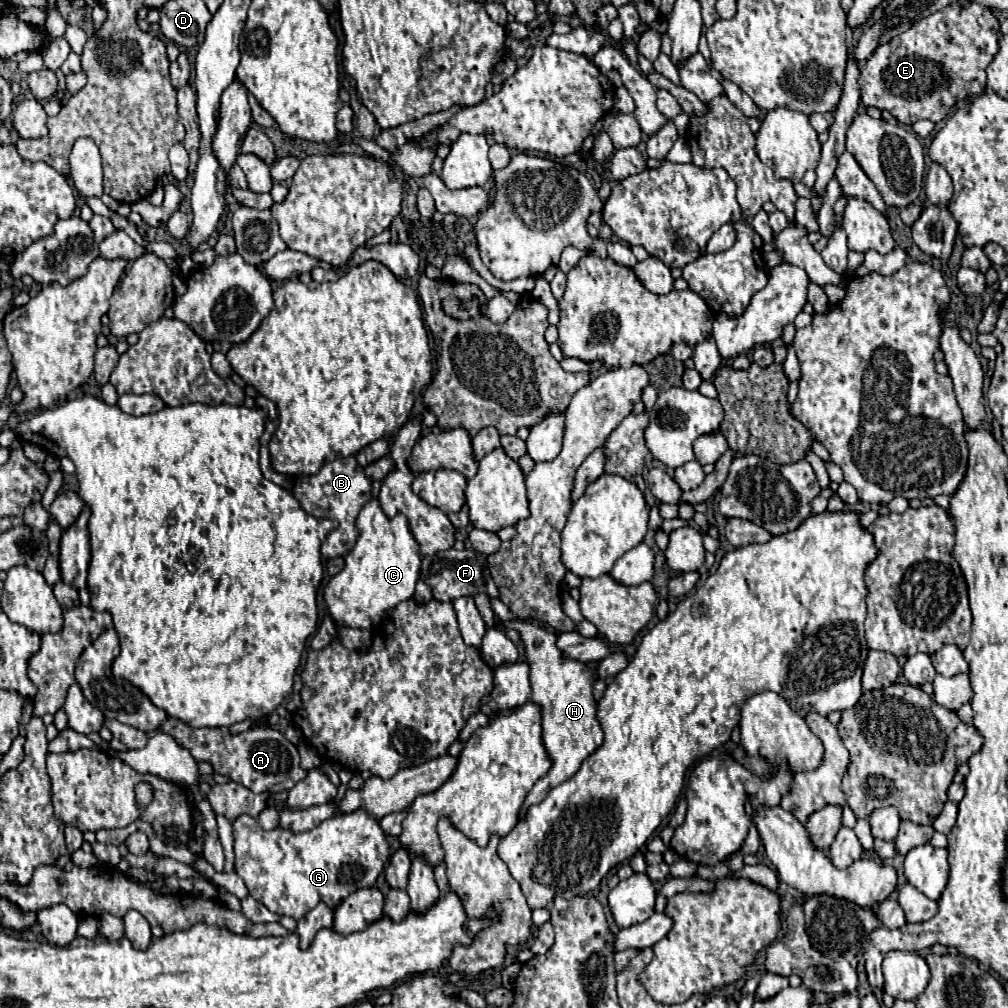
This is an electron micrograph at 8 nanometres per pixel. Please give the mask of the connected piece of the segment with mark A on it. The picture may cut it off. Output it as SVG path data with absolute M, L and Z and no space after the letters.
M166 719L166 723L158 729L170 733L182 747L190 749L196 761L212 763L214 771L220 775L228 775L232 781L242 783L254 793L280 793L292 789L298 781L302 781L308 771L300 767L300 755L296 747L280 733L268 727L250 729L246 733L230 735L228 729L210 729L210 727L190 727L178 719Z

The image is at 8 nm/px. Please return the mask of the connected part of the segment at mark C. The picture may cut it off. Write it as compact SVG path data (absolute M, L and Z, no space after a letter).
M372 499L364 509L360 511L356 519L356 529L358 529L358 539L352 551L346 555L346 567L334 575L328 585L324 587L324 603L328 607L330 617L334 619L336 627L354 627L354 629L370 629L378 625L384 617L388 617L388 611L394 609L398 603L410 599L414 595L416 581L420 577L420 555L418 555L418 543L414 541L408 521L402 513L398 513L394 519L388 519L378 501Z

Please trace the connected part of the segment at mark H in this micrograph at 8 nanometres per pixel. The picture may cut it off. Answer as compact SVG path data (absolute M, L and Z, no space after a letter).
M500 621L494 627L502 625L508 629L518 629L526 645L526 661L530 663L530 685L532 685L530 701L540 705L542 741L552 761L550 771L536 781L536 785L526 797L520 809L520 817L524 817L524 813L528 813L528 807L540 803L552 787L570 779L580 769L580 763L602 745L604 733L596 719L596 701L592 697L592 671L586 667L586 663L566 659L556 647L554 633L548 633L524 621L506 621L506 623Z

